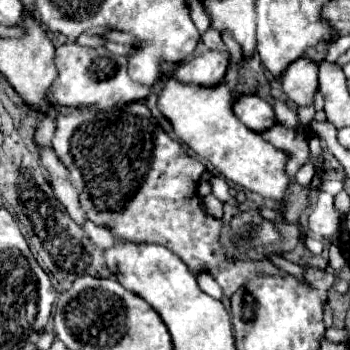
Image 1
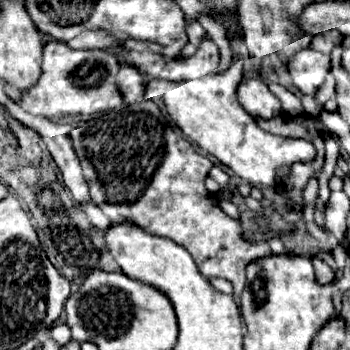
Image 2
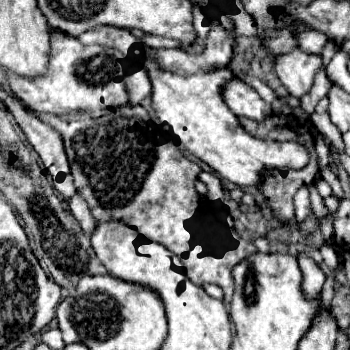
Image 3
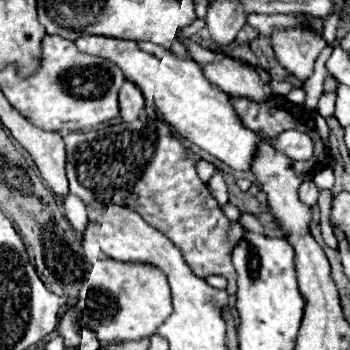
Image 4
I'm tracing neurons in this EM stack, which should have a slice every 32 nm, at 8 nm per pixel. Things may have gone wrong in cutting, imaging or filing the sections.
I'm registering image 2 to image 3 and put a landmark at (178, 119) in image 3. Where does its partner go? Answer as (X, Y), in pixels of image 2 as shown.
(188, 115)

